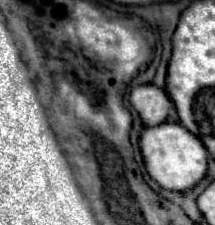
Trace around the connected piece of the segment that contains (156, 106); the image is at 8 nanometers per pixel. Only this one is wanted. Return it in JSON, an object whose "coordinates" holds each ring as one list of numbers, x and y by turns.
{"coordinates":[[143,84,143,86,133,88,129,102,139,112,145,126,157,126,157,124,165,122,169,108,173,106,167,92,153,84]]}

